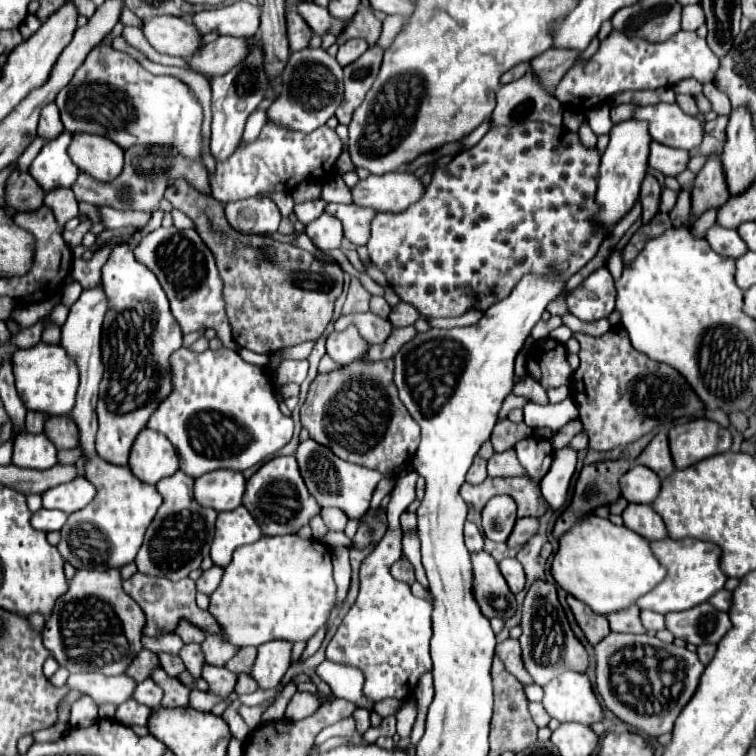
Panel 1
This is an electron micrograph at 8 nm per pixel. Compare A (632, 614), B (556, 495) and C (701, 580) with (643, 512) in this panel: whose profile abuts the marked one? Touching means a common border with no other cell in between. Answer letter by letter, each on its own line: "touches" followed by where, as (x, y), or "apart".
A: apart
B: apart
C: touches (658, 539)

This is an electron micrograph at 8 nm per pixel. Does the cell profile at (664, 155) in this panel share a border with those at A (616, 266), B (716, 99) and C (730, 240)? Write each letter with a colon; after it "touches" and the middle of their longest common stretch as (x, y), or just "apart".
A: apart
B: apart
C: apart

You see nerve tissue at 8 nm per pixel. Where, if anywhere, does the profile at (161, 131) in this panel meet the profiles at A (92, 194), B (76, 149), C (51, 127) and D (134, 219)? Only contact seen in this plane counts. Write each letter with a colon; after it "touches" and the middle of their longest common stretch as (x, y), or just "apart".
A: touches (165, 144)
B: touches (102, 136)
C: touches (59, 116)
D: apart

